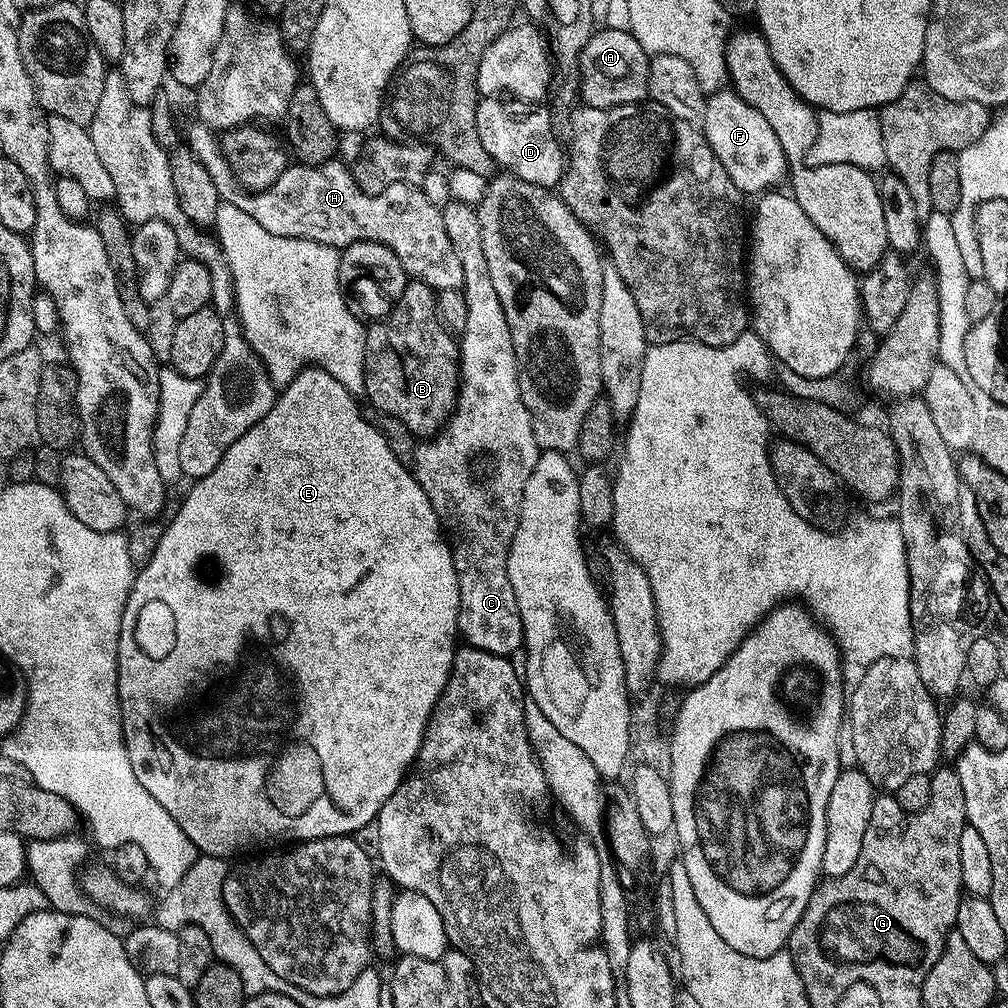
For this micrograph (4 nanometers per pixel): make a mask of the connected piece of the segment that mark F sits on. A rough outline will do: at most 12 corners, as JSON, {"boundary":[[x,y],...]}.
{"boundary":[[735,90],[705,99],[702,131],[741,192],[786,164],[770,123]]}

